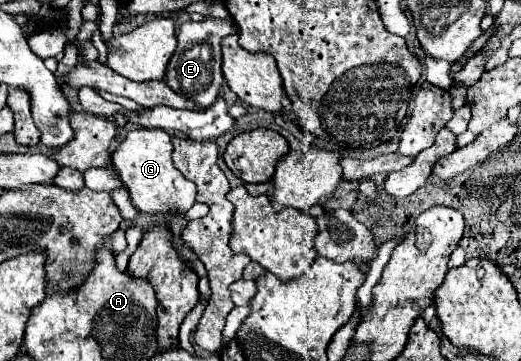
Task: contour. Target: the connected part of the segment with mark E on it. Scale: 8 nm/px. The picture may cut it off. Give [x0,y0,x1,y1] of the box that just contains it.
[166,18,236,108]

